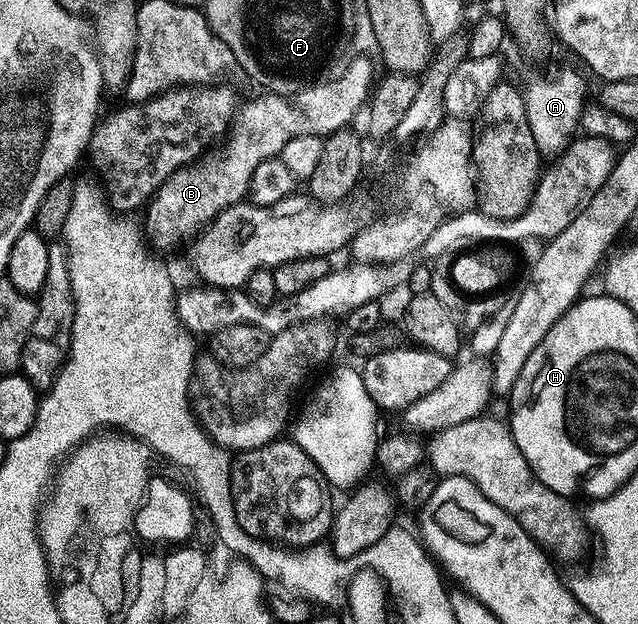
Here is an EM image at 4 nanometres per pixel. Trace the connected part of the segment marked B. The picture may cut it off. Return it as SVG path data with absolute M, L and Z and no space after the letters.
M356 56L331 78L309 83L293 91L289 100L268 96L265 100L241 103L239 115L231 125L232 136L223 137L225 140L220 148L220 156L213 160L201 158L191 166L179 168L156 189L150 200L152 205L148 208L148 228L146 224L151 243L172 244L176 236L190 233L199 220L207 221L223 208L241 203L248 194L250 174L254 174L260 163L279 156L282 146L286 146L290 138L298 138L301 134L314 134L323 138L339 128L351 125L356 111L365 107L373 82L371 62L364 56Z

